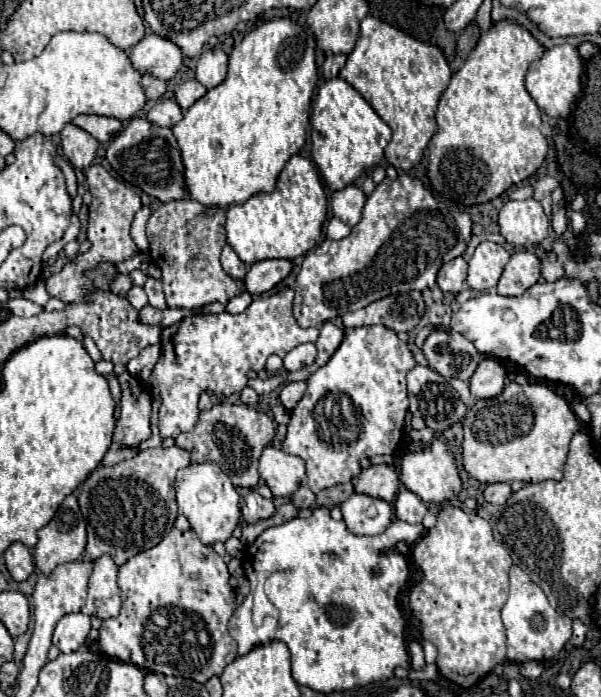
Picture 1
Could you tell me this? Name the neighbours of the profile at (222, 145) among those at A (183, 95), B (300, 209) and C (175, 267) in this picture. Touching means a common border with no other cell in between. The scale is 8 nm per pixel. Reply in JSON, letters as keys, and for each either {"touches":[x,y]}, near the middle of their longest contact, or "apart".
{"A":{"touches":[195,101]},"B":{"touches":[265,193]},"C":{"touches":[199,201]}}

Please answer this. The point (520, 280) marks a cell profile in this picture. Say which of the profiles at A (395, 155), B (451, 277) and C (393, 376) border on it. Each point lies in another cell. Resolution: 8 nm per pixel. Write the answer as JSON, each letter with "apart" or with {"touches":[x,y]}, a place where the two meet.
{"A":"apart","B":"apart","C":"apart"}

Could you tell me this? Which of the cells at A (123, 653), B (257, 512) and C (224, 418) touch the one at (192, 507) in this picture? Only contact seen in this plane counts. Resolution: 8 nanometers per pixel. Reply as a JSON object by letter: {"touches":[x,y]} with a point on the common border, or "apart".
{"A":{"touches":[198,537]},"B":{"touches":[240,508]},"C":{"touches":[221,469]}}

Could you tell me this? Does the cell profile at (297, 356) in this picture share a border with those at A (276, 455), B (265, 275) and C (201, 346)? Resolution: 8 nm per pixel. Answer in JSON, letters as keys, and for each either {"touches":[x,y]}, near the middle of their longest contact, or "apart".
{"A":"apart","B":"apart","C":{"touches":[297,345]}}

